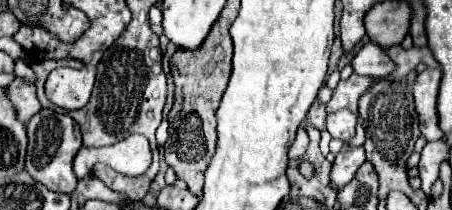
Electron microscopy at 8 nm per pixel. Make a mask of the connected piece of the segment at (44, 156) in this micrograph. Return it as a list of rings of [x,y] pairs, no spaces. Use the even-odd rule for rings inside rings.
[[[42,108],[26,124],[28,128],[28,152],[26,170],[28,174],[60,194],[72,194],[76,188],[76,174],[72,170],[72,160],[82,146],[80,126],[68,114],[56,114],[50,108]]]

